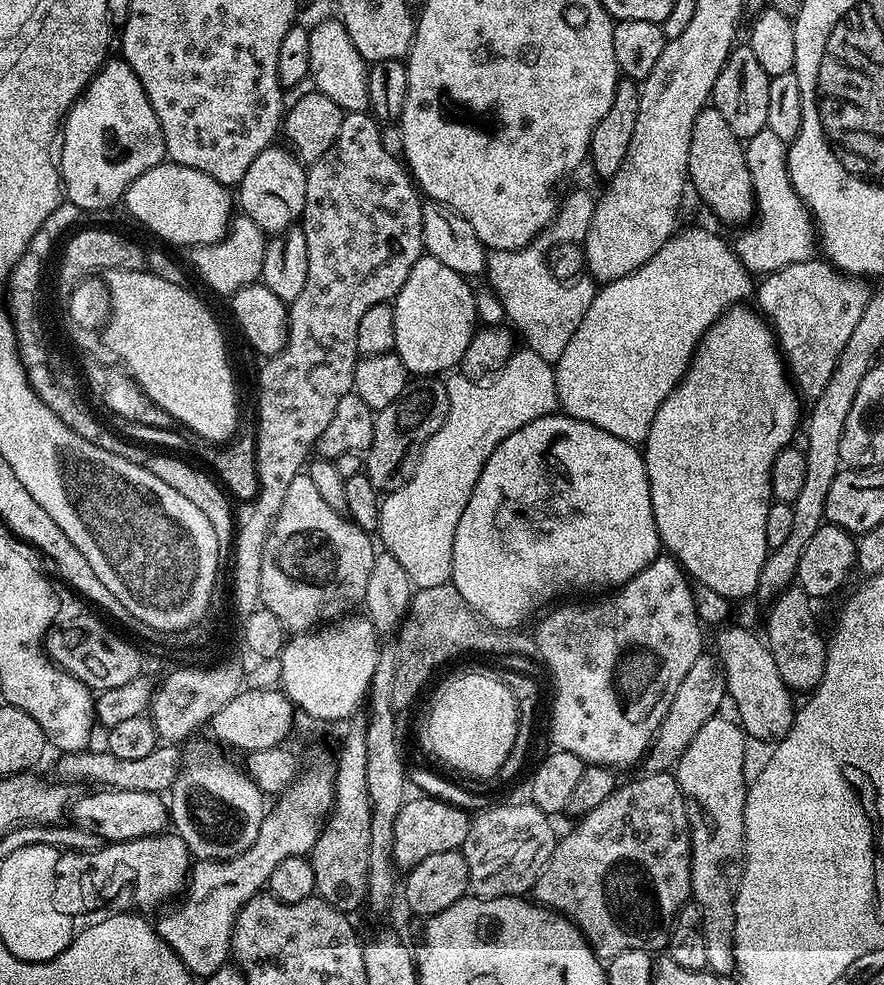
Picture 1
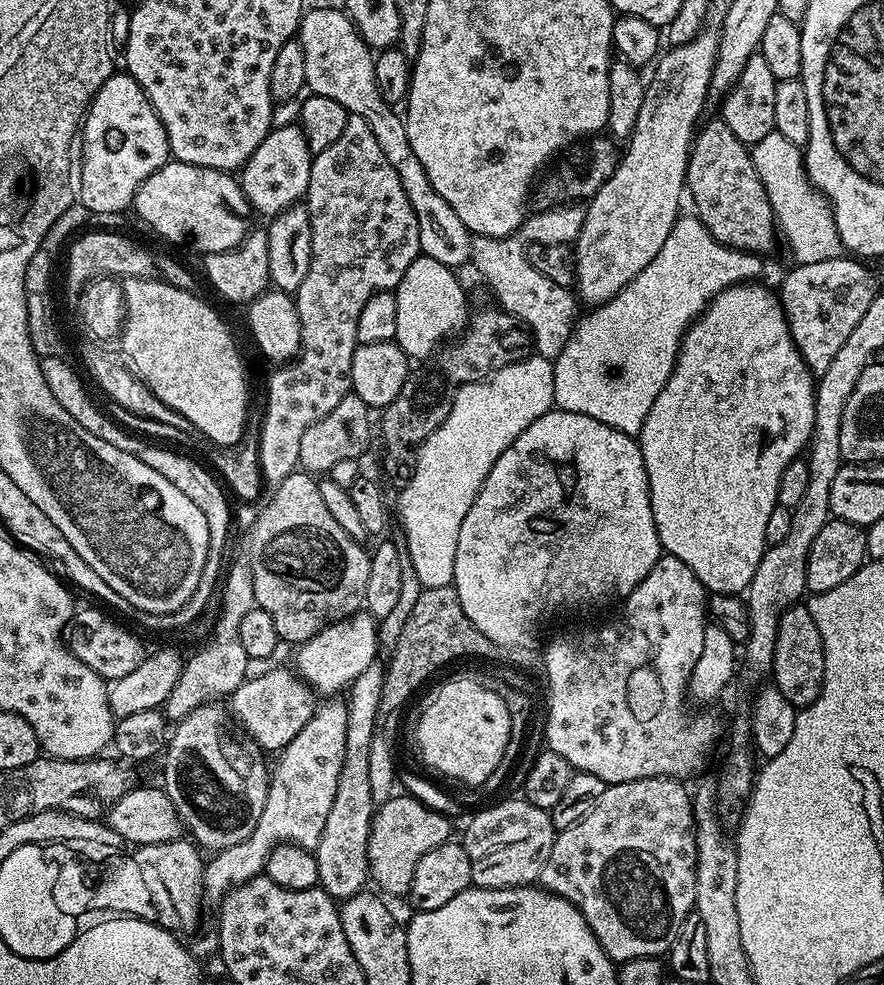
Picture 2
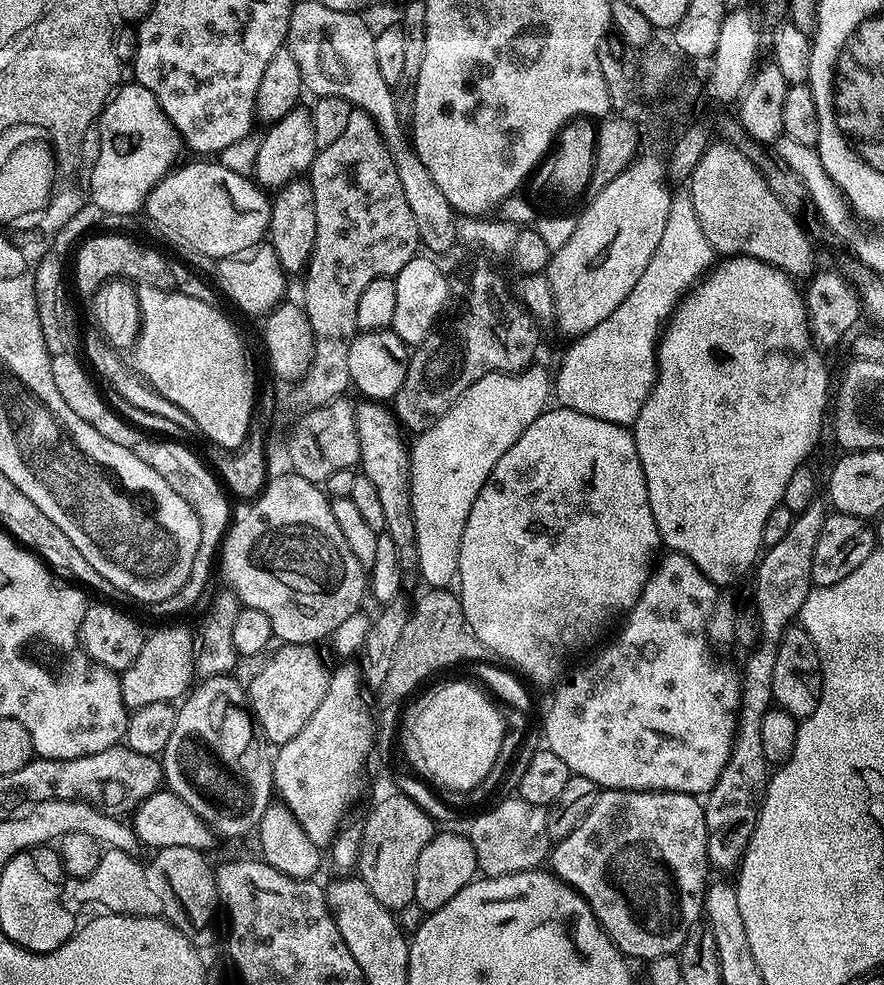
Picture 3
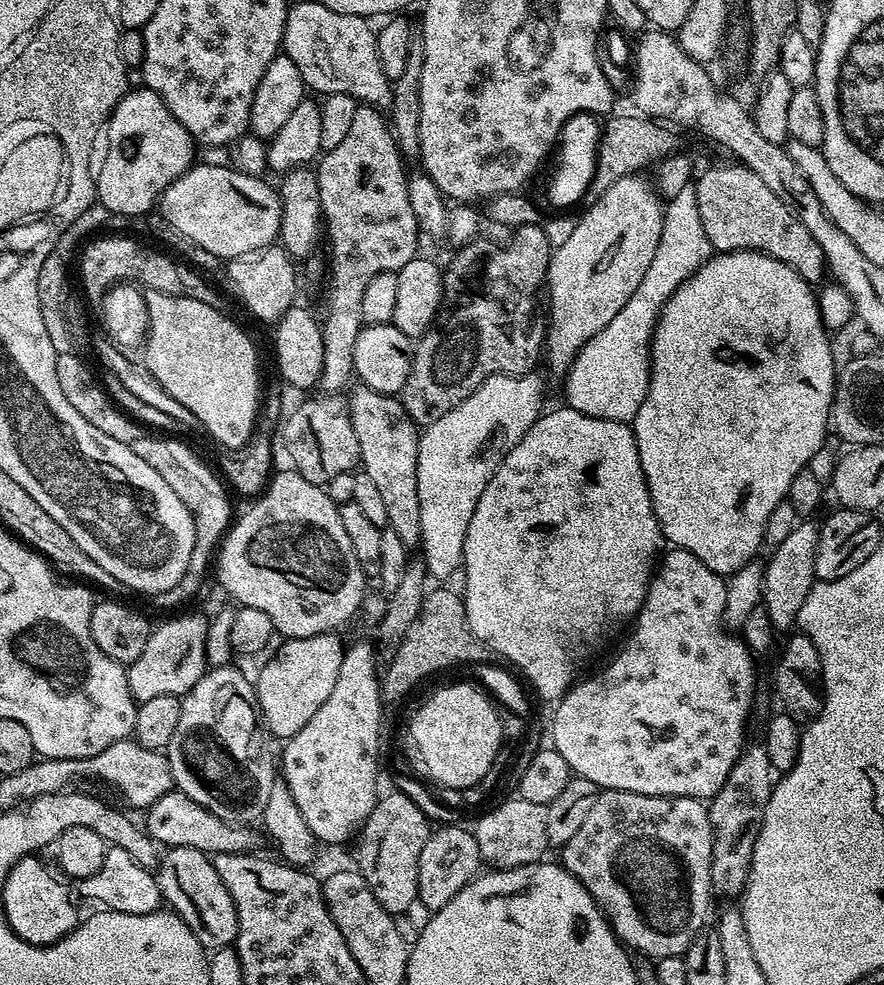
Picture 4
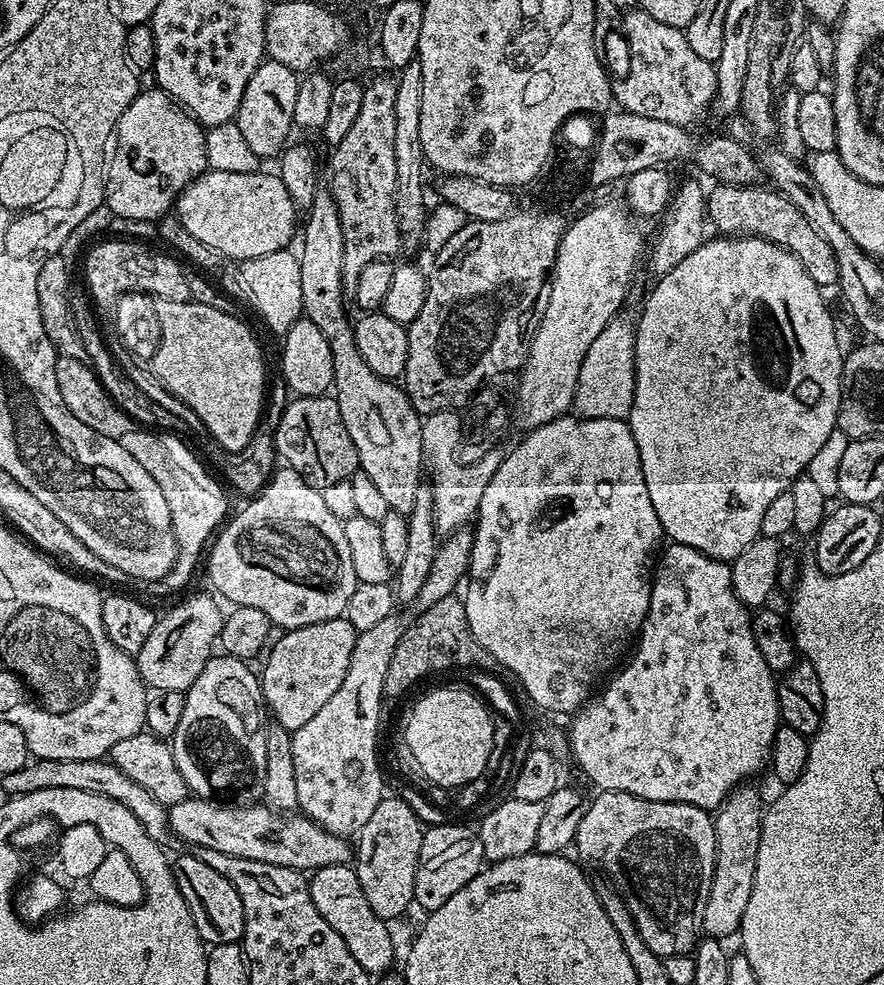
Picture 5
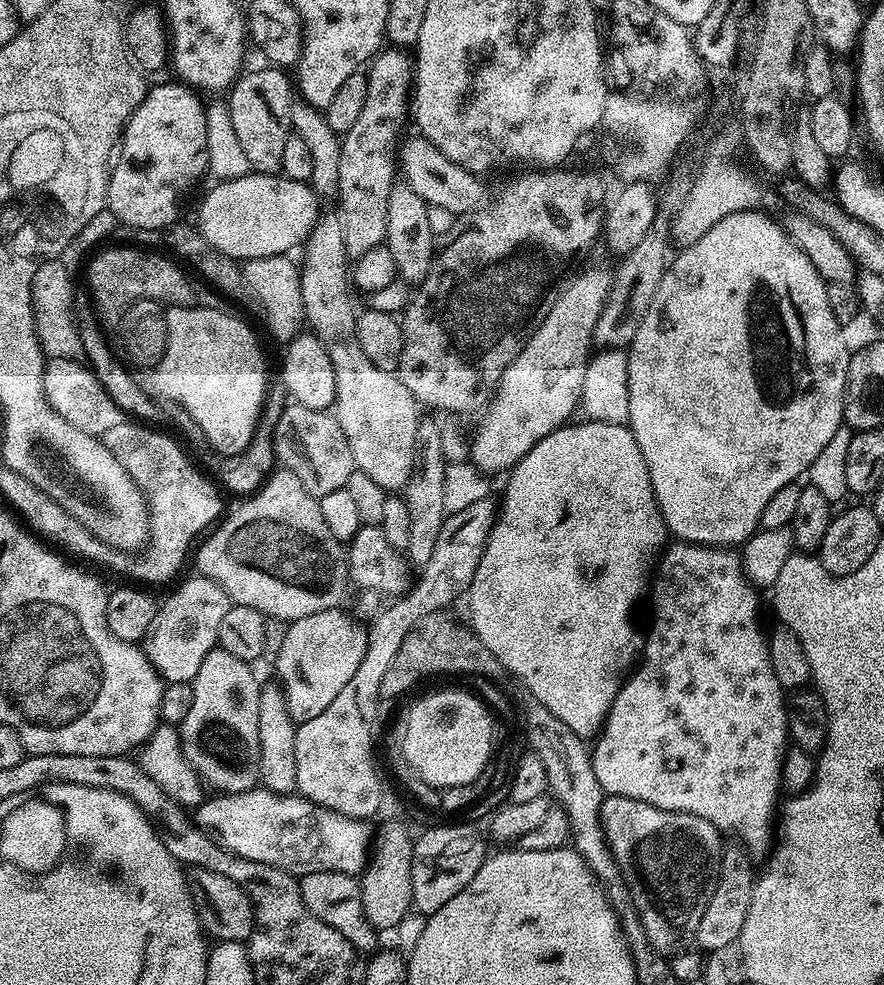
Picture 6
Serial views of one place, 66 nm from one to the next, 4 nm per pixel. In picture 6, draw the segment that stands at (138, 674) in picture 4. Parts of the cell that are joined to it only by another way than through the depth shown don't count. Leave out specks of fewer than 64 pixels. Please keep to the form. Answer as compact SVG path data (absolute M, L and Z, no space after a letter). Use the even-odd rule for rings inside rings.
M192 574L189 580L184 580L156 609L156 617L152 623L152 629L146 637L146 651L148 661L156 668L161 680L173 684L191 682L198 674L198 666L202 666L202 658L210 654L212 648L217 647L220 638L222 618L226 618L226 610L230 606L228 595L210 578L199 574Z

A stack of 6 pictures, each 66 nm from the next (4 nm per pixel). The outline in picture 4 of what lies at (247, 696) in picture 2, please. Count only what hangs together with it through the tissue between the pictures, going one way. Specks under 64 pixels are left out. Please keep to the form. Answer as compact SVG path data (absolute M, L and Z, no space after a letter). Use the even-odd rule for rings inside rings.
M323 632L310 638L285 639L284 645L265 662L260 677L255 677L256 702L262 723L273 737L281 736L281 741L287 742L294 734L298 734L298 730L302 730L302 726L306 726L306 722L310 722L310 718L314 718L314 714L318 714L318 706L330 698L334 682L338 682L338 670L342 666L346 647L345 641L340 641L338 637L336 632Z

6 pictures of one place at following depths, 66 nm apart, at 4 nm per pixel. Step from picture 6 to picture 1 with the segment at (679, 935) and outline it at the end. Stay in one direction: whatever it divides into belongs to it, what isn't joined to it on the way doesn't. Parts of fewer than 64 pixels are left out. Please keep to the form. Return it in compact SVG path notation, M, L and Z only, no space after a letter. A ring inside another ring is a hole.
M671 771L641 774L629 784L621 783L602 806L594 806L575 821L576 829L559 837L546 866L538 874L531 895L535 903L567 916L588 939L588 945L601 962L630 950L658 953L668 947L672 923L683 904L689 903L690 854L688 809L684 795Z

